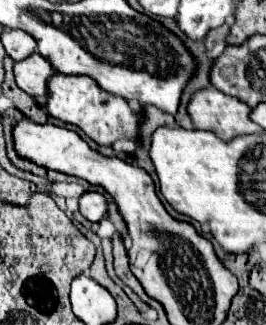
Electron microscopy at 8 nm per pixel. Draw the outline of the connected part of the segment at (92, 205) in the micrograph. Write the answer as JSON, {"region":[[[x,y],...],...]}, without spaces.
{"region":[[[86,192],[80,198],[80,214],[90,222],[100,222],[108,216],[108,202],[98,192]]]}

